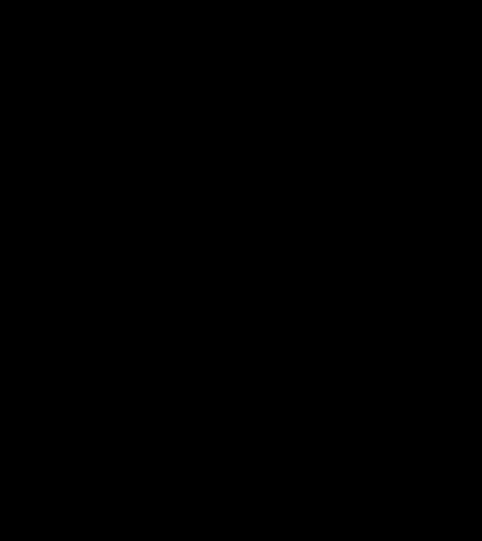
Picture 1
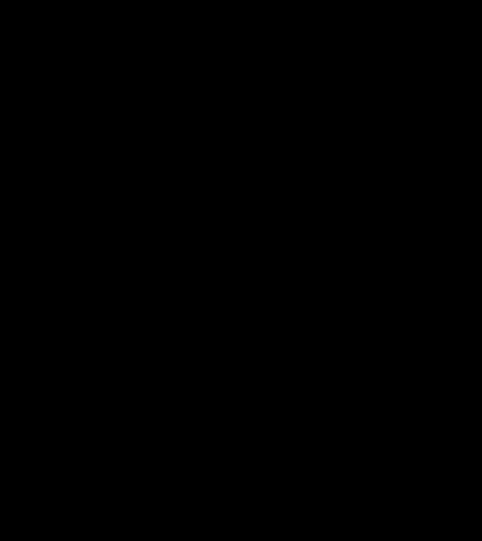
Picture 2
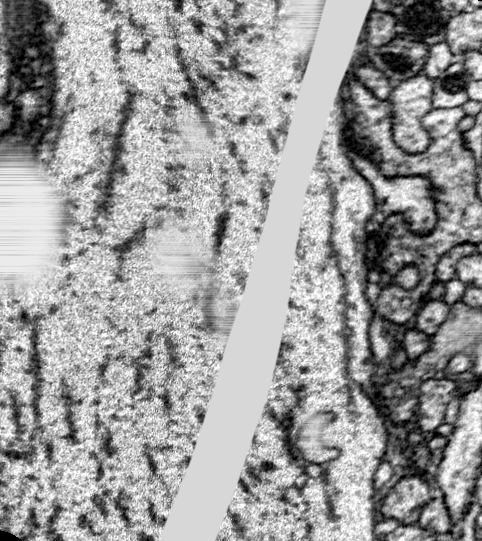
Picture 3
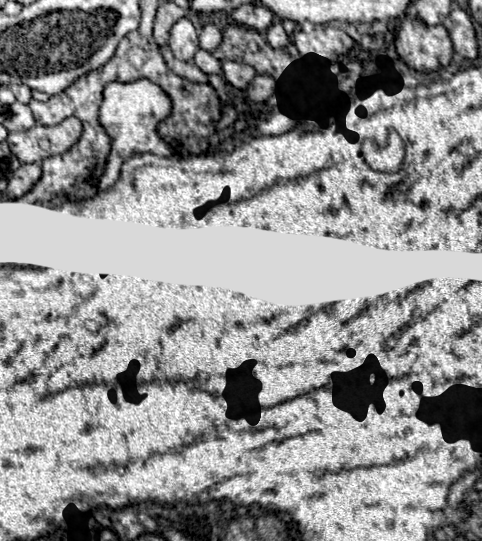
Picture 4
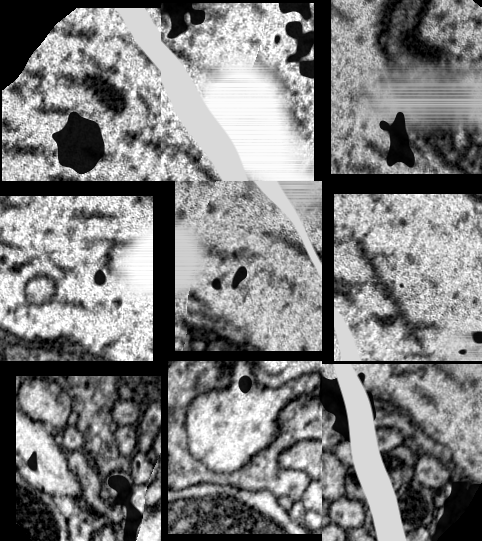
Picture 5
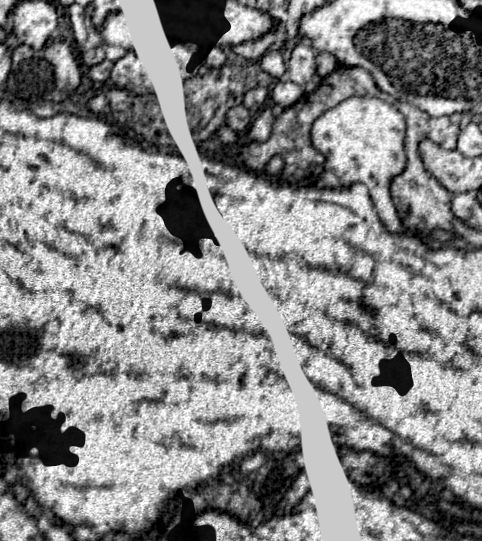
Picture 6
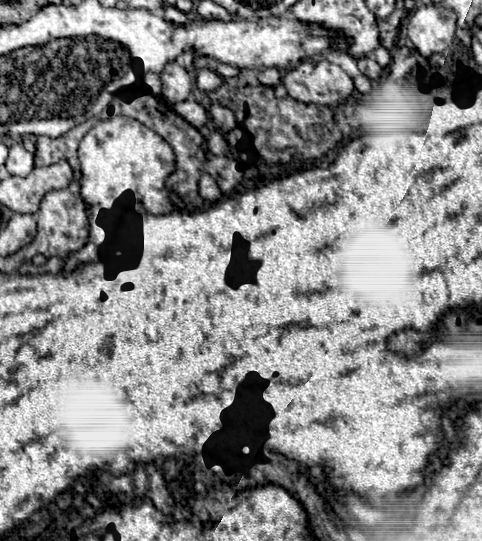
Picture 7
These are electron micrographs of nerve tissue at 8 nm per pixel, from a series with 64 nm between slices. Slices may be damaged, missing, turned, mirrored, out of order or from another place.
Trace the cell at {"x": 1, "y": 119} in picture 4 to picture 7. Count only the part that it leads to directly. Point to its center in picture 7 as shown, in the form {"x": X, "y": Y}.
{"x": 21, "y": 162}

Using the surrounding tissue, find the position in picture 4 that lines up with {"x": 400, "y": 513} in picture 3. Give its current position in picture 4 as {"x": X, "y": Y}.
{"x": 436, "y": 46}

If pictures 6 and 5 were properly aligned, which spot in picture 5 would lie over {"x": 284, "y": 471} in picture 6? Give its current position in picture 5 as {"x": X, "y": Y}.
{"x": 435, "y": 137}

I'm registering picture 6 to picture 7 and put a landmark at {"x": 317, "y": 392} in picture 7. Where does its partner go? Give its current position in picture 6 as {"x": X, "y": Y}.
{"x": 158, "y": 412}

